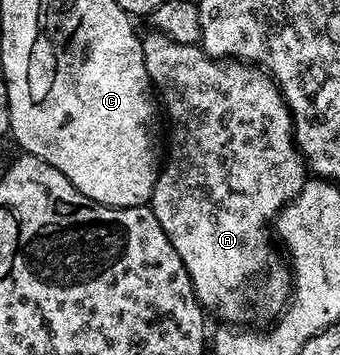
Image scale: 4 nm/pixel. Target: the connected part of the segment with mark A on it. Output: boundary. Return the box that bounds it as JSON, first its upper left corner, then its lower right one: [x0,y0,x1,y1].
[142,32,308,324]

